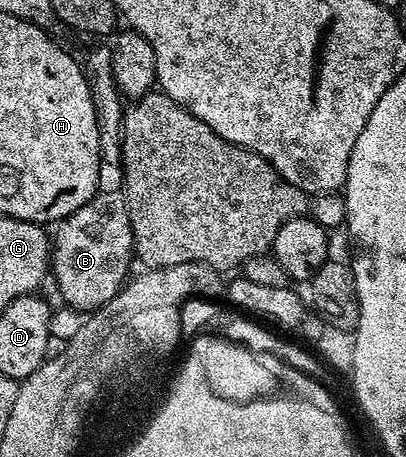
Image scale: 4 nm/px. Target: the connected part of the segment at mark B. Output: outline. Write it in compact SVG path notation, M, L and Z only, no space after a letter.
M103 188L84 207L70 217L65 217L57 226L58 234L52 237L52 281L58 284L58 293L72 309L95 311L106 305L126 285L130 269L130 257L135 256L134 236L128 219L125 192Z

